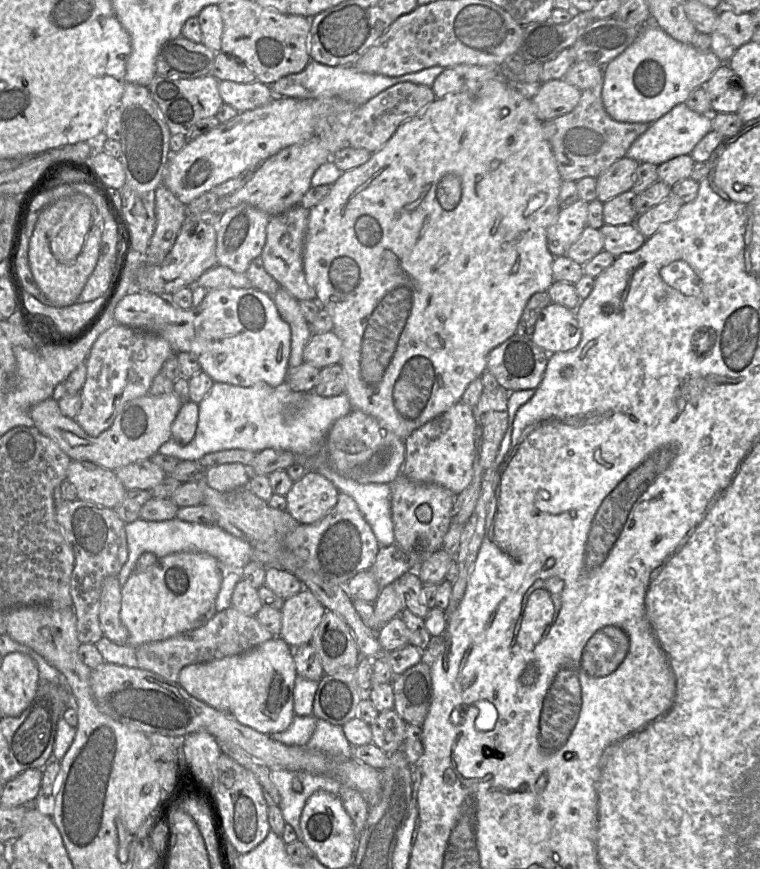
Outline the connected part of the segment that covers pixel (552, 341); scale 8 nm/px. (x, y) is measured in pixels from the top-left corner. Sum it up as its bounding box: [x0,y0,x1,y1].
[531,302,581,354]

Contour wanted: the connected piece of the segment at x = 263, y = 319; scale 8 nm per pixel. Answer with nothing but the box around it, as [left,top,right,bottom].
[114,288,291,388]

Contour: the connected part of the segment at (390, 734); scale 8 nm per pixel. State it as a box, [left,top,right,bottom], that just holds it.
[370,709,406,753]

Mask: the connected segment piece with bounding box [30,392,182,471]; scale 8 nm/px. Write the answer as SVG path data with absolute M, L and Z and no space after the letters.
M174 392L162 397L147 394L133 399L123 406L112 425L98 437L89 436L75 419L64 416L52 397L32 406L30 416L34 426L55 441L71 461L91 462L116 471L135 462L149 460L158 453L160 446L171 439L172 423L181 406Z

